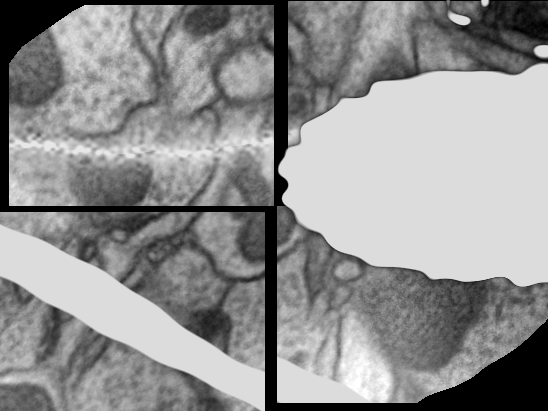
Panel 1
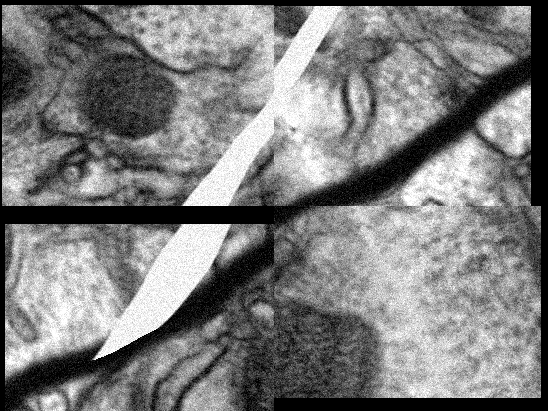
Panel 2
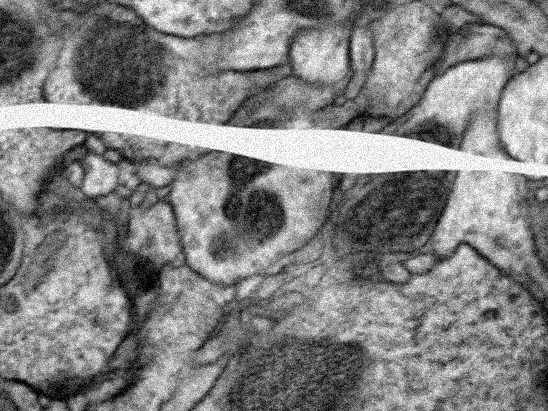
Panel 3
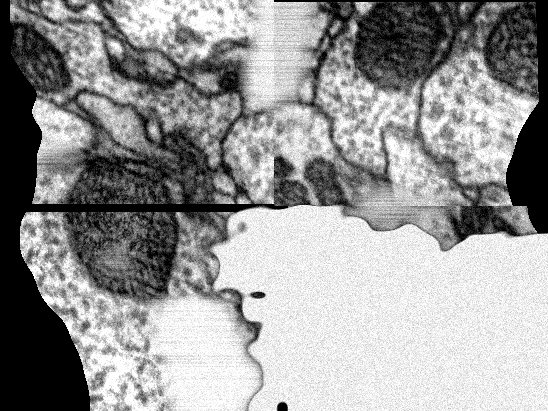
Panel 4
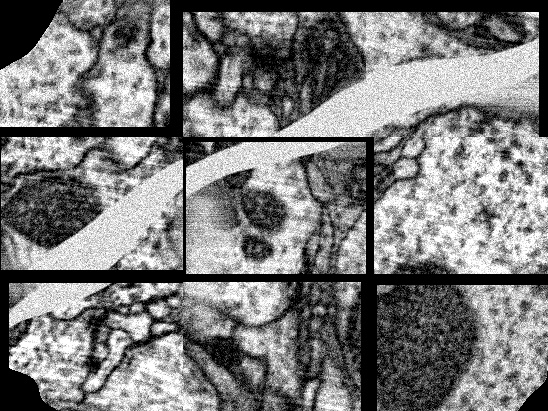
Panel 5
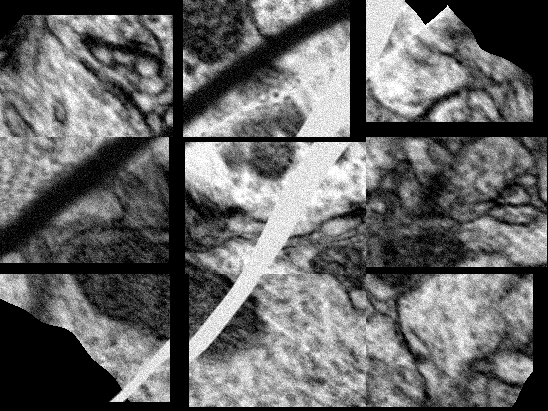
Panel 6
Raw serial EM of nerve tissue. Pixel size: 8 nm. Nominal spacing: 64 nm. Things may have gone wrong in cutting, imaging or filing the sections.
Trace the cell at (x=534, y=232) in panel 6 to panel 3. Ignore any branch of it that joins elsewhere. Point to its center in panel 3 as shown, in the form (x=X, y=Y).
(x=400, y=207)

